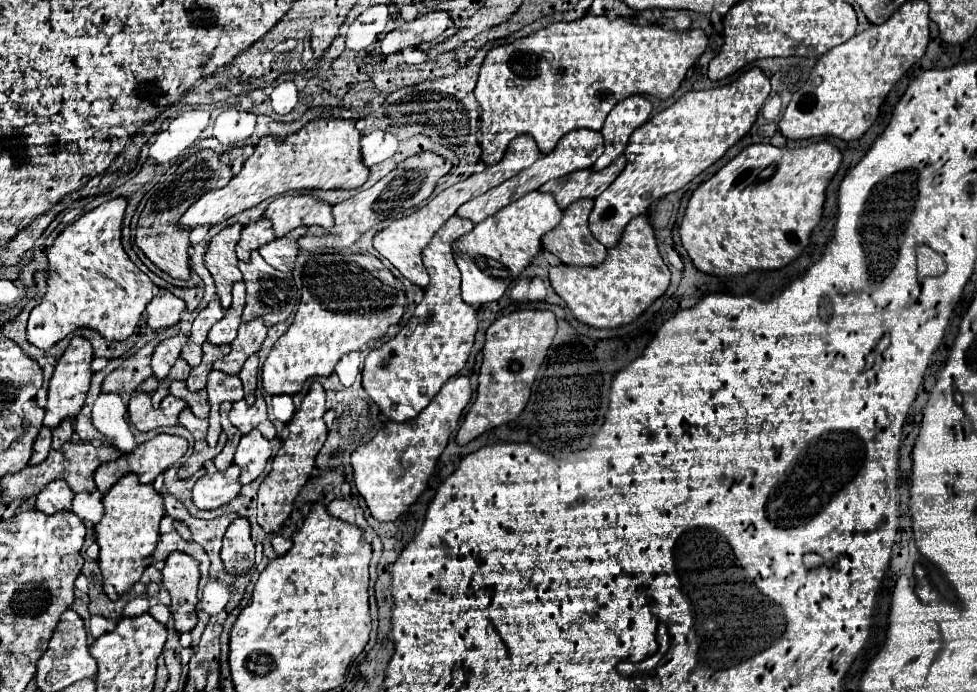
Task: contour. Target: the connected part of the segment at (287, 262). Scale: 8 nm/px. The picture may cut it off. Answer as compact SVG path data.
M299 226L295 230L291 230L287 236L283 238L275 238L273 242L269 242L267 246L259 248L259 254L265 258L267 264L271 264L273 268L281 270L281 272L289 272L295 266L297 254L299 254L299 246L297 246L297 238L303 236L307 232L307 226Z

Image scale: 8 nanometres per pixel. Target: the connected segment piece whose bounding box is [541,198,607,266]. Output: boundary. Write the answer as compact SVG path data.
M581 198L563 210L563 220L541 238L545 250L555 254L563 264L597 266L605 260L607 248L595 240L587 226L591 198Z

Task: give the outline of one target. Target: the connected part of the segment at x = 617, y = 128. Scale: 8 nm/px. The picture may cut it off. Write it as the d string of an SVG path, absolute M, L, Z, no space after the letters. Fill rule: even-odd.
M633 94L623 98L607 116L601 134L605 138L605 152L593 164L593 170L607 168L617 156L623 154L629 136L635 128L645 124L651 114L651 102L645 96Z

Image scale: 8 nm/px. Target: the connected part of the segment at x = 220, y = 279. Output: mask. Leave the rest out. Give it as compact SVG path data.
M233 224L233 226L223 228L209 242L207 252L205 252L205 266L215 280L219 302L225 308L231 306L231 286L233 286L233 282L243 278L243 274L237 266L237 256L235 256L235 244L239 240L241 228L243 228L241 224Z

